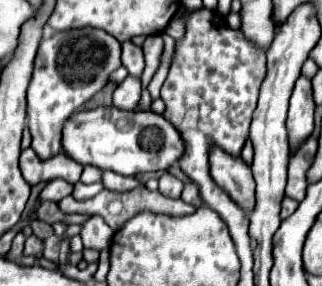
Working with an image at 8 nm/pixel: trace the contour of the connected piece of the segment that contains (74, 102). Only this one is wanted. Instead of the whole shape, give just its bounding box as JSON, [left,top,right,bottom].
[27,27,121,159]

